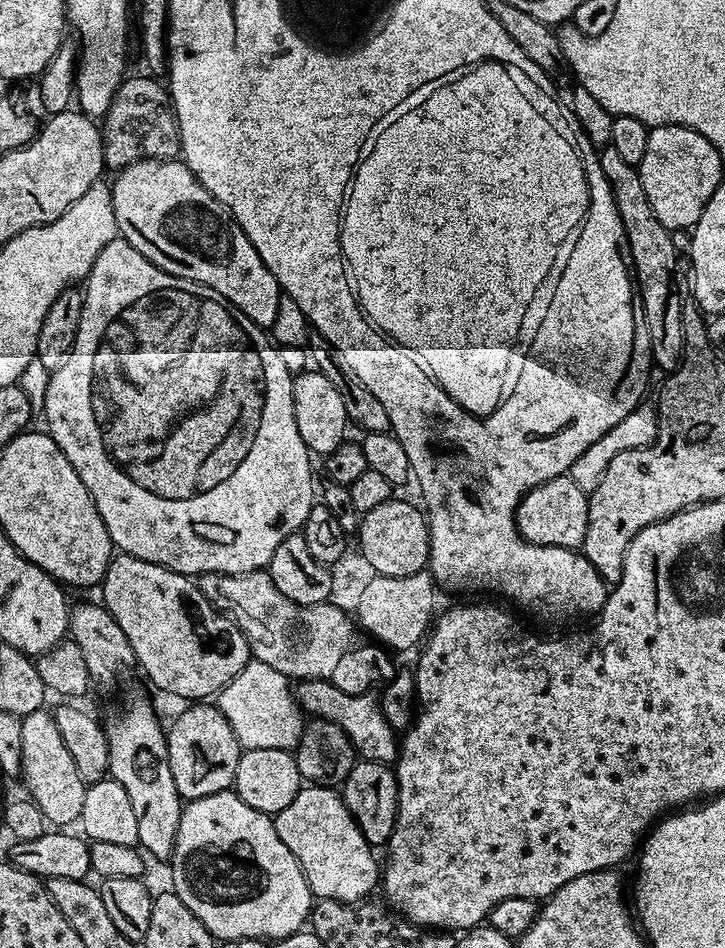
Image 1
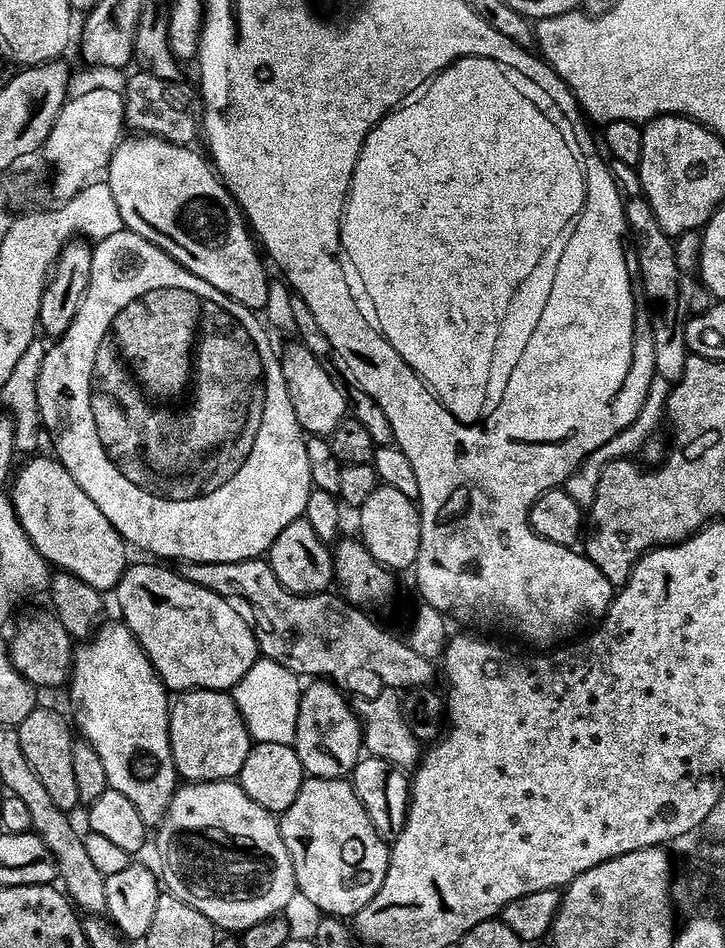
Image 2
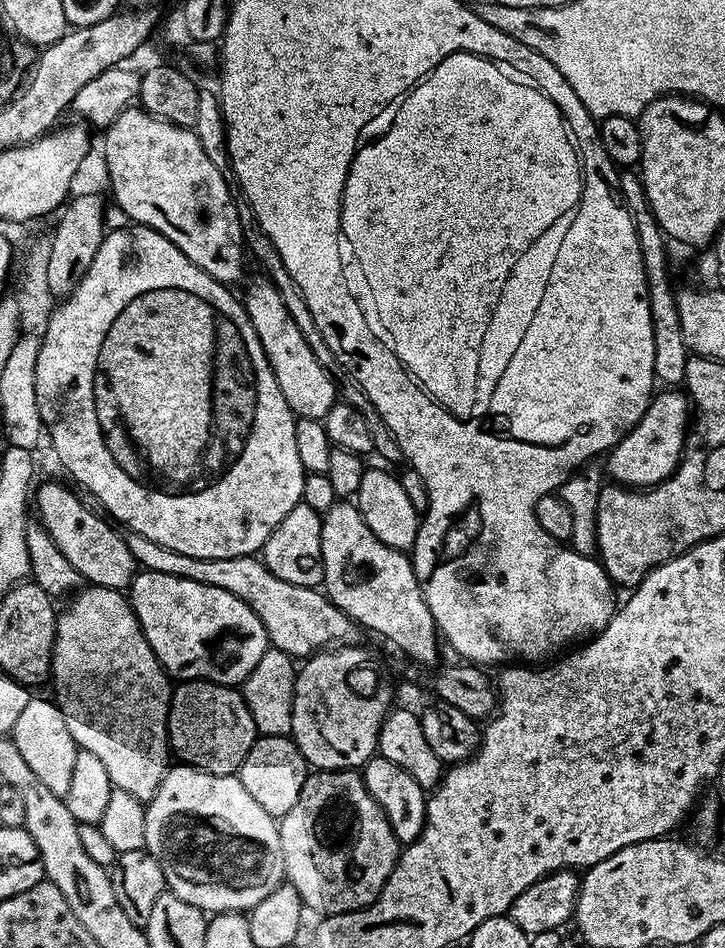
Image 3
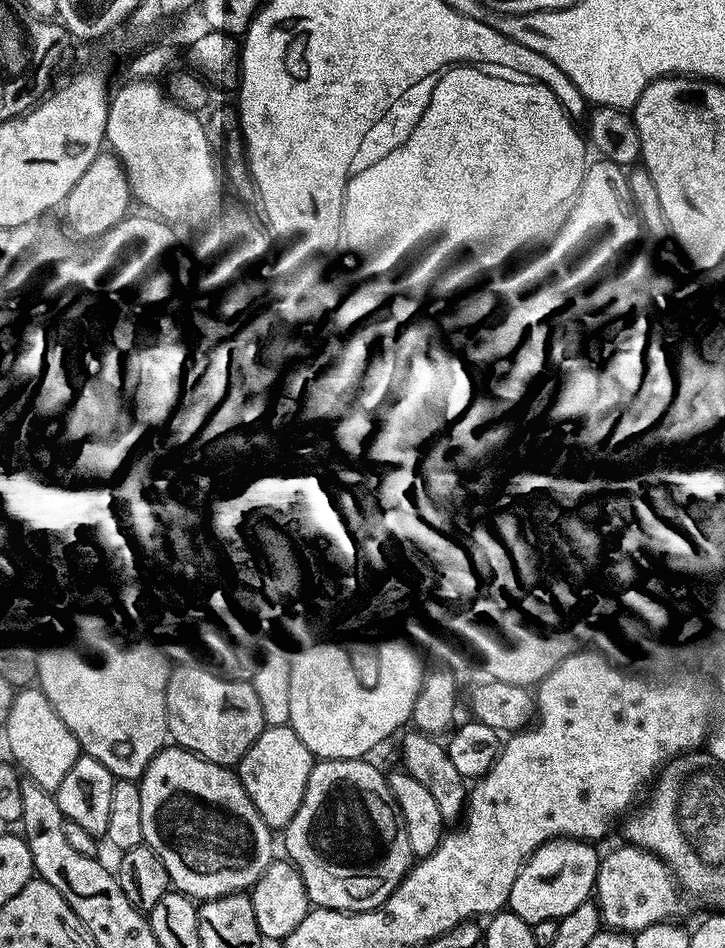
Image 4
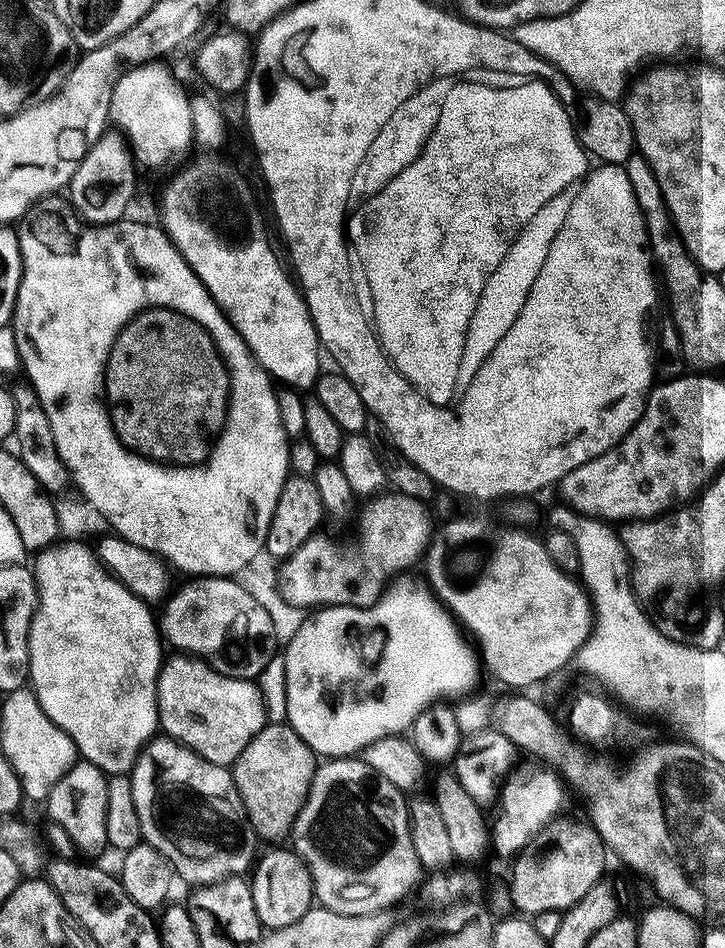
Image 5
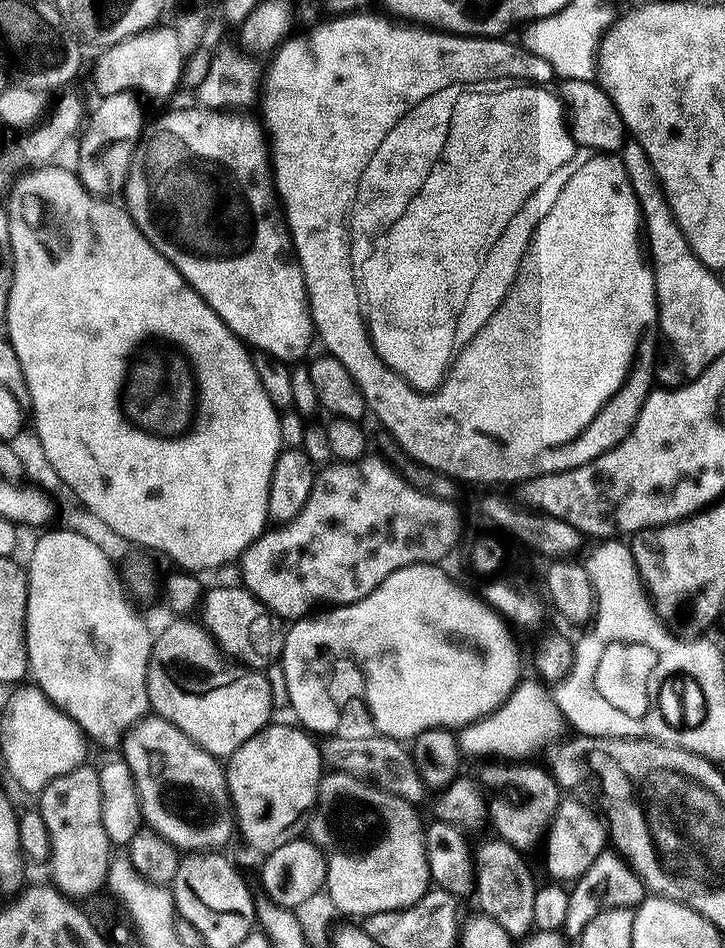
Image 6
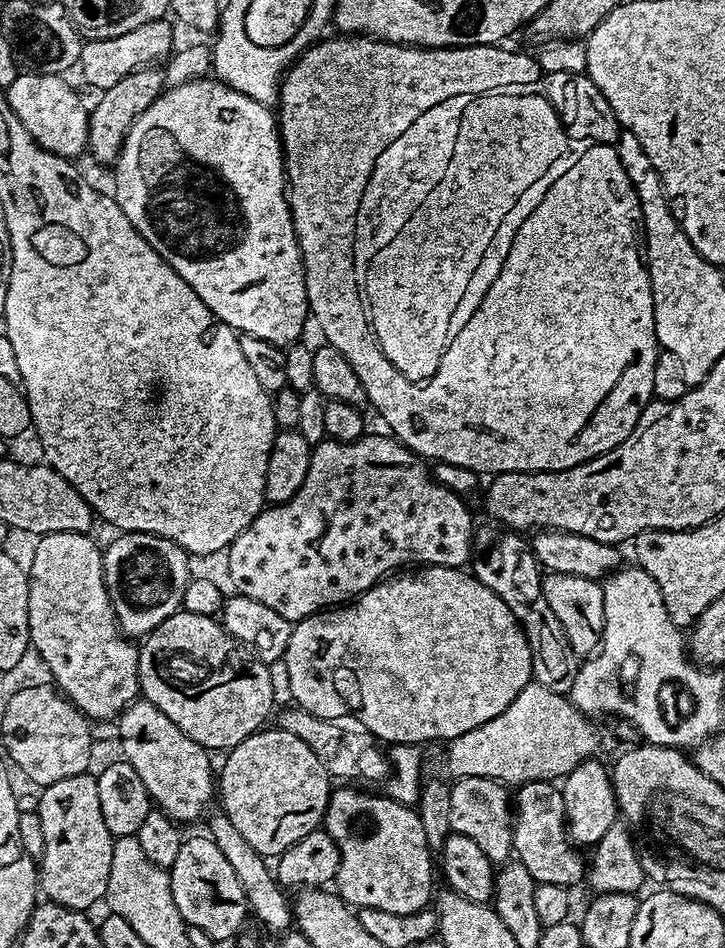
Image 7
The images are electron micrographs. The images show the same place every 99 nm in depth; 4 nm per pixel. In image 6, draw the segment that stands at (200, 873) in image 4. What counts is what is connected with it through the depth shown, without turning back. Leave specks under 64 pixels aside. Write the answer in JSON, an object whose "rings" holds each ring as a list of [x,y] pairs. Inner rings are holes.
{"rings":[[[155,714],[145,715],[143,720],[128,729],[122,741],[123,748],[122,758],[134,774],[144,824],[184,854],[216,854],[224,850],[238,825],[232,811],[232,800],[228,797],[228,781],[221,761],[202,750],[189,736],[182,734],[182,730]]]}

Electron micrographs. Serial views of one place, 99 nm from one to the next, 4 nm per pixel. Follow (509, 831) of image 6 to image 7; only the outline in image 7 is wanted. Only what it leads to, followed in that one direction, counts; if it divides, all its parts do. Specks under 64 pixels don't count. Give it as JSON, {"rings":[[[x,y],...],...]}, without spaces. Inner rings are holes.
{"rings":[[[531,780],[514,792],[512,846],[515,859],[536,879],[537,884],[573,886],[585,879],[581,849],[573,844],[564,818],[564,793],[551,780]]]}

